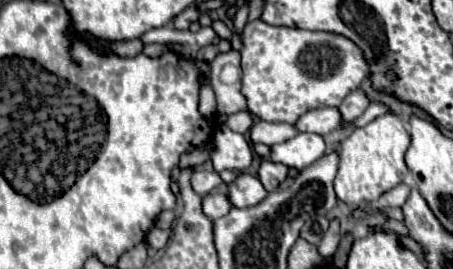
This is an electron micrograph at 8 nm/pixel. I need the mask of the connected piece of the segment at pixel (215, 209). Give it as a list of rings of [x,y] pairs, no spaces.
[[[209,193],[209,195],[205,195],[205,199],[203,199],[203,211],[205,211],[205,215],[211,217],[211,219],[223,217],[225,213],[229,213],[231,207],[233,207],[233,205],[231,205],[227,193]]]

